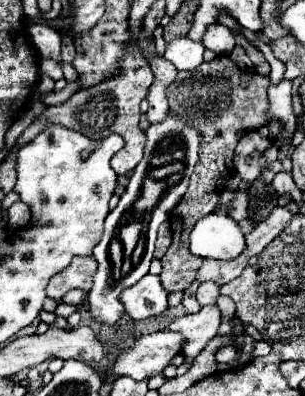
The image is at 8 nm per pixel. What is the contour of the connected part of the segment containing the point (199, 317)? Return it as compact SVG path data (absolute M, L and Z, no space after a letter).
M206 305L198 313L184 315L168 327L170 331L182 331L182 335L186 335L186 347L182 353L188 363L192 363L206 343L218 335L220 321L220 309L216 305Z

